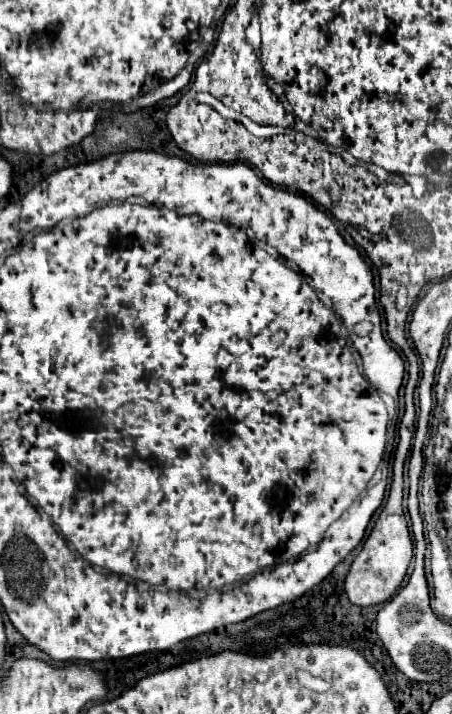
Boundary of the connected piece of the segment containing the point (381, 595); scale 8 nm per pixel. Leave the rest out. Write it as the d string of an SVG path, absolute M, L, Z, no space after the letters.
M399 430L399 444L397 444L395 458L393 458L393 482L391 482L387 504L381 510L381 514L373 526L373 532L365 540L359 556L353 560L351 570L345 578L345 592L347 592L349 600L357 606L375 606L375 604L387 602L401 586L401 582L407 574L411 556L413 556L413 544L409 540L407 520L403 516L403 506L401 506L403 466L405 466L409 448L411 448L411 438L413 438L413 430Z

